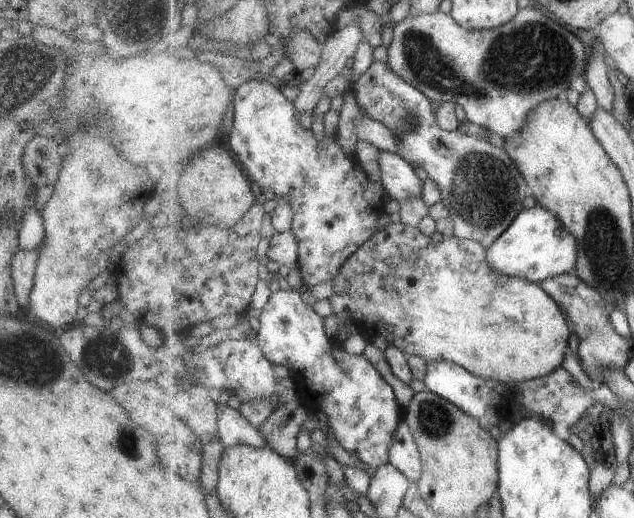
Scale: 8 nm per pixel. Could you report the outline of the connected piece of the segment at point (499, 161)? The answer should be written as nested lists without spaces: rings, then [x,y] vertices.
[[[374,61],[358,80],[353,82],[357,101],[366,115],[380,121],[401,138],[398,154],[414,166],[421,167],[428,178],[435,180],[443,196],[443,204],[448,208],[449,216],[455,219],[455,236],[461,239],[474,239],[484,246],[492,246],[500,238],[516,217],[525,209],[524,200],[533,196],[519,164],[505,148],[496,148],[476,135],[467,135],[460,131],[445,131],[436,120],[436,104],[426,96],[422,89],[402,78],[387,62]]]

